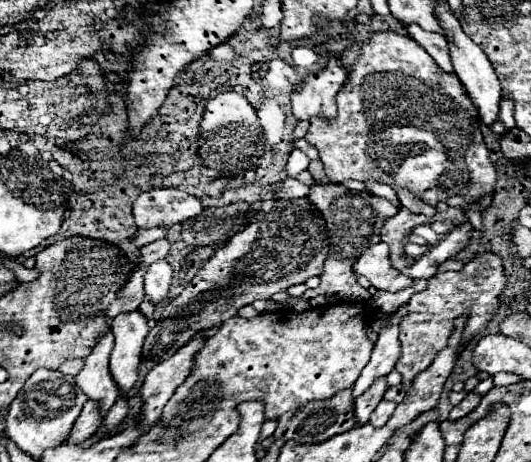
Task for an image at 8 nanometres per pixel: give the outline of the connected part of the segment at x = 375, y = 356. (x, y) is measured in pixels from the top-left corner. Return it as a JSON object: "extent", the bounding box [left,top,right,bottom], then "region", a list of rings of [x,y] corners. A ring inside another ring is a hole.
{"extent":[353,304,407,396],"region":[[[401,304],[391,316],[389,316],[389,324],[383,326],[379,330],[379,338],[375,342],[375,348],[373,348],[373,354],[371,354],[371,360],[369,364],[365,366],[365,370],[361,372],[361,376],[357,378],[355,386],[353,386],[353,396],[361,396],[367,386],[373,382],[373,378],[381,378],[385,374],[389,374],[397,360],[401,358],[401,342],[399,342],[399,322],[405,318],[405,312],[407,310],[407,304]]]}

